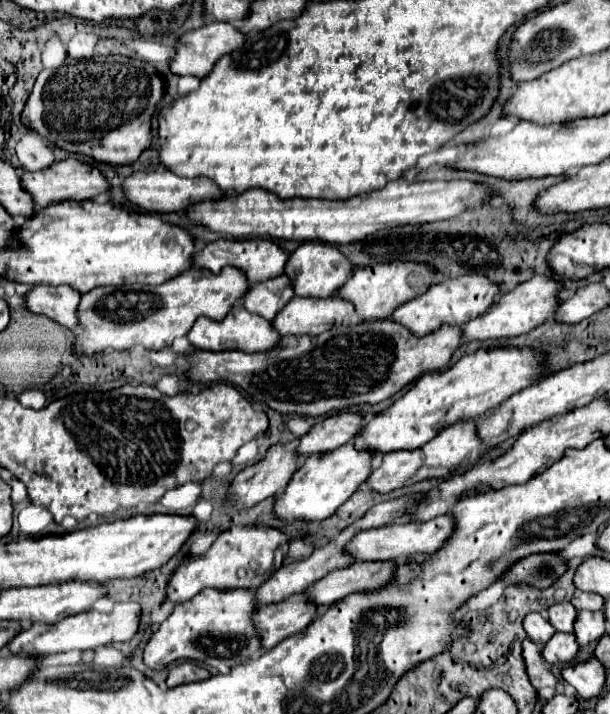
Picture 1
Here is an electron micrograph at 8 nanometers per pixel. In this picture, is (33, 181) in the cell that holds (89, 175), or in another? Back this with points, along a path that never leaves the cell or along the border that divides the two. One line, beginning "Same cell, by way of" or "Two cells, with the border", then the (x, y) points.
Same cell, by way of (60, 183)

